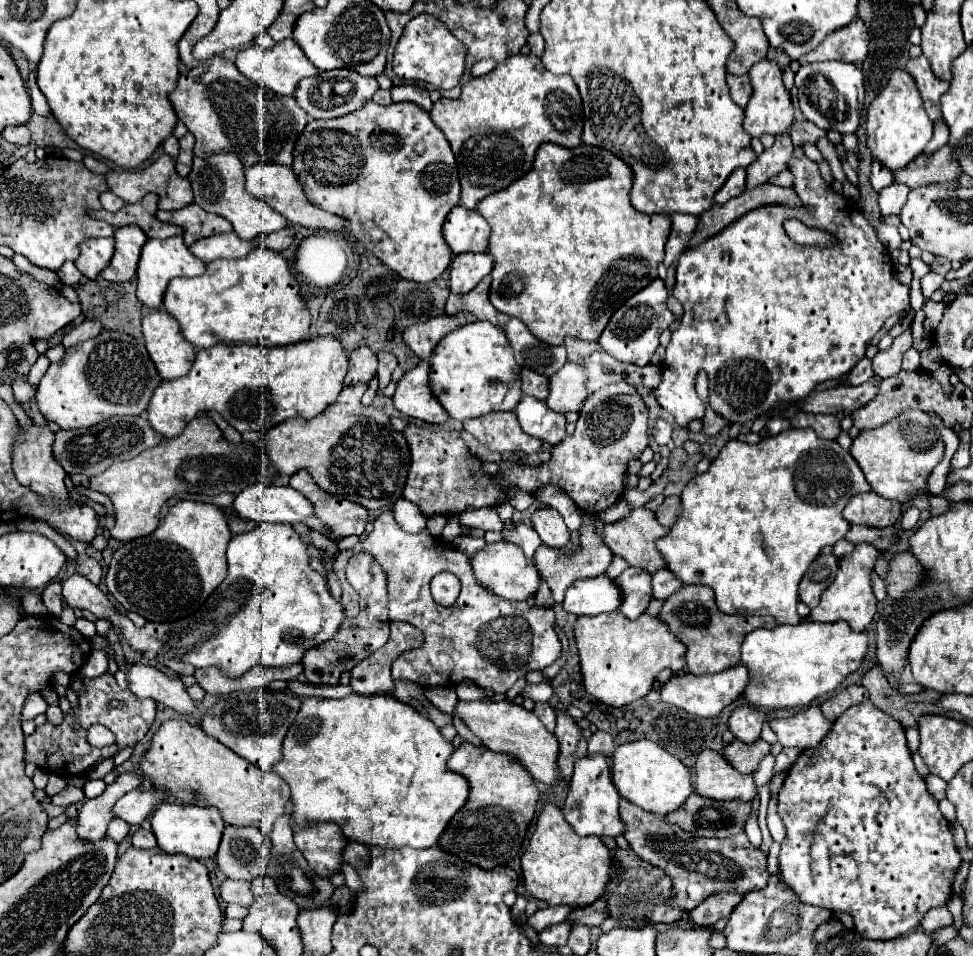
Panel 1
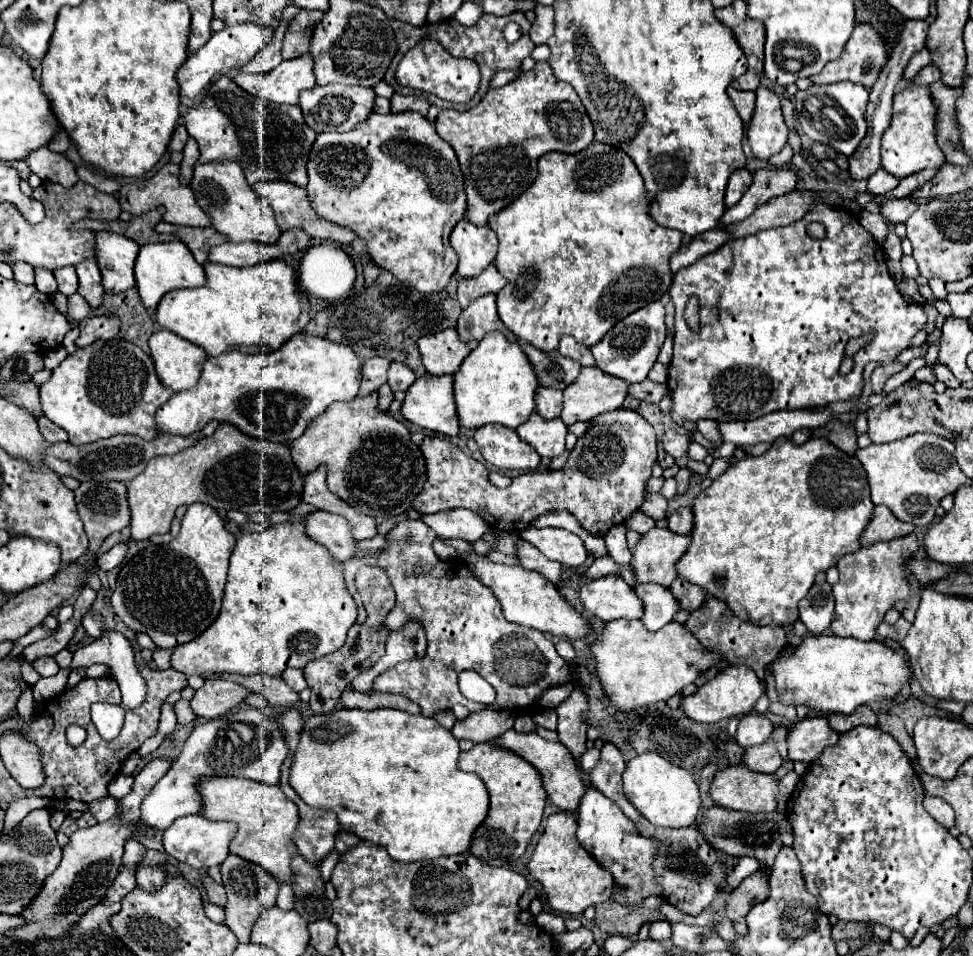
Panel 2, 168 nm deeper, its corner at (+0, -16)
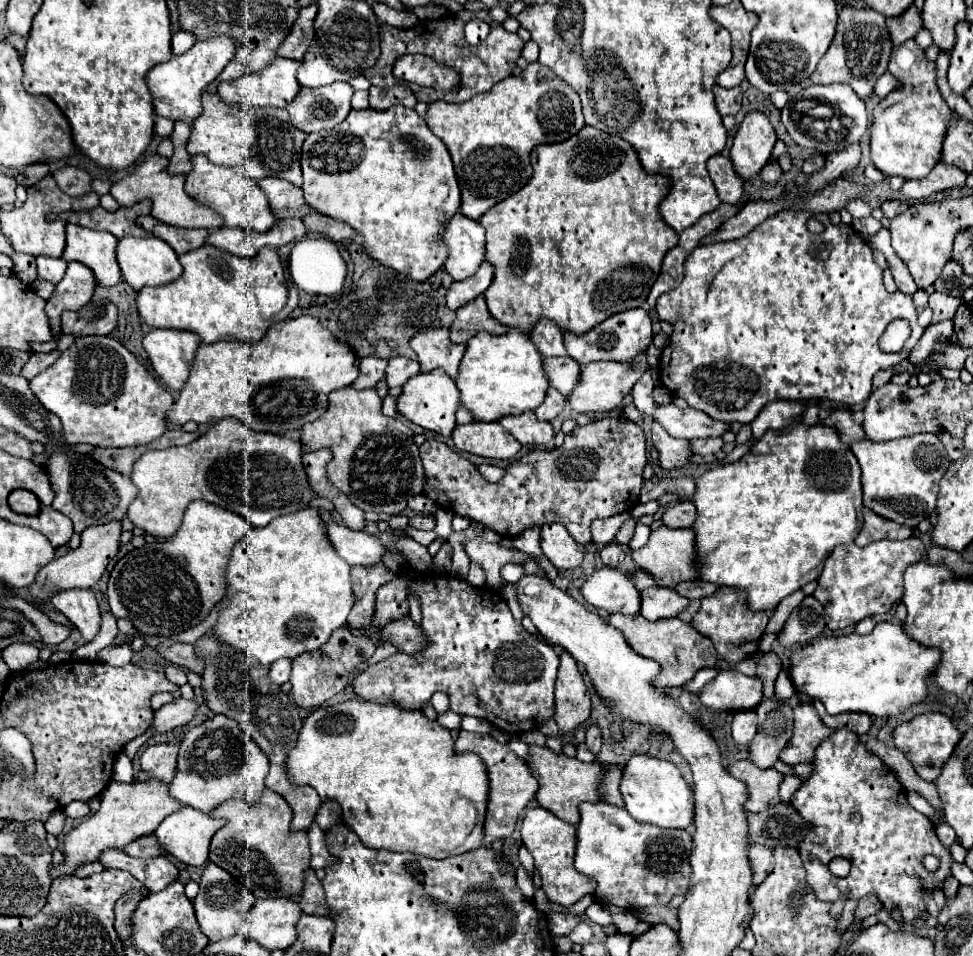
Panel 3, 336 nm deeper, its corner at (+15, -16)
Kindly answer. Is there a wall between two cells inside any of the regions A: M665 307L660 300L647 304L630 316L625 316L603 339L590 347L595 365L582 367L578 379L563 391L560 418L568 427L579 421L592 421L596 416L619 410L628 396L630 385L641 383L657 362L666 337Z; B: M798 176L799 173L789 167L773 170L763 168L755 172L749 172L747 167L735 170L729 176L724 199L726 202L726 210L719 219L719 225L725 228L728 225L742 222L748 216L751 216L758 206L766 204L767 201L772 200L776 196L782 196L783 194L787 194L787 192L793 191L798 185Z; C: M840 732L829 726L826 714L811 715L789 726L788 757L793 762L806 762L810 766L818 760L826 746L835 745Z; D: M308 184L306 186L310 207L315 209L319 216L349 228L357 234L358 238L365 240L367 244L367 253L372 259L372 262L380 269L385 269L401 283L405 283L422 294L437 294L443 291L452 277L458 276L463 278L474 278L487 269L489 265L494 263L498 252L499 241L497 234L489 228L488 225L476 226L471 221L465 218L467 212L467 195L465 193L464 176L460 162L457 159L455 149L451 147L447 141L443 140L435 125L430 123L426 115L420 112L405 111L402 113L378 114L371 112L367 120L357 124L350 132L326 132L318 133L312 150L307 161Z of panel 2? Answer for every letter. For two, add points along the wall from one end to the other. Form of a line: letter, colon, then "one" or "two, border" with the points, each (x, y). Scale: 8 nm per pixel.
A: two, border (595, 366), (603, 371), (617, 375), (630, 384)
B: two, border (752, 172), (750, 186), (733, 205), (726, 207)
C: one
D: two, border (464, 218), (452, 228), (449, 235), (449, 243), (457, 257), (456, 275)

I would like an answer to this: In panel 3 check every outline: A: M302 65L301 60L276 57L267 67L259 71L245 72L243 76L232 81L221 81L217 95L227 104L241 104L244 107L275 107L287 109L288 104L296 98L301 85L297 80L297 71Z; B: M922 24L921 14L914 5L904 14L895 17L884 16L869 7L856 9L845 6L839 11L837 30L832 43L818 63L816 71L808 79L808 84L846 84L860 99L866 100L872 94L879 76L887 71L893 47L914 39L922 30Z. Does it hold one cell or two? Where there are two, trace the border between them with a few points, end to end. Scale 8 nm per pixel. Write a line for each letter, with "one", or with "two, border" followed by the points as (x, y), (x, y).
A: one
B: two, border (887, 17), (886, 29), (892, 47)

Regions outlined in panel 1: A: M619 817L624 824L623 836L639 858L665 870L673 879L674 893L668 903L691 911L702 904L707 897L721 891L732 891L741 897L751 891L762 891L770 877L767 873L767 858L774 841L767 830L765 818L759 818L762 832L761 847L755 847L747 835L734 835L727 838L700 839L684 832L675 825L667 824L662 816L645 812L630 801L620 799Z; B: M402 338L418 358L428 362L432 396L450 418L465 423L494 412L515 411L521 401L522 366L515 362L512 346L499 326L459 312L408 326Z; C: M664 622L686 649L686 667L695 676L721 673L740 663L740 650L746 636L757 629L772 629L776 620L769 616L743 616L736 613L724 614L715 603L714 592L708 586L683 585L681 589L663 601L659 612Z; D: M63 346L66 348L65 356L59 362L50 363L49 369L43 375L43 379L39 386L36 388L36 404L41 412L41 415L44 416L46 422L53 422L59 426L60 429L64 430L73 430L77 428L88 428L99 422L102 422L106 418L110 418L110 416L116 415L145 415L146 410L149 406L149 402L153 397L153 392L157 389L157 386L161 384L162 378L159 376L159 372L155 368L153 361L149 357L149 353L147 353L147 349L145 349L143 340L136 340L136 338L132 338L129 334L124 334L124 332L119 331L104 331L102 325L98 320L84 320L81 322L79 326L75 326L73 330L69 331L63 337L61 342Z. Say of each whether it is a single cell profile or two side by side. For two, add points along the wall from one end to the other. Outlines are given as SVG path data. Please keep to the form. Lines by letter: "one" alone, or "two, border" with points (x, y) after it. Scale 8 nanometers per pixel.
A: one
B: two, border (476, 320), (460, 325), (443, 335), (425, 359)
C: one
D: two, border (103, 331), (84, 341), (66, 349)

